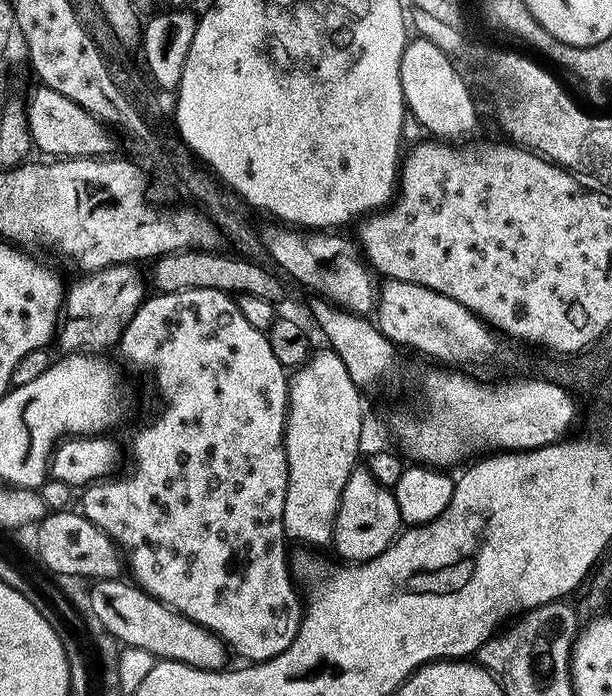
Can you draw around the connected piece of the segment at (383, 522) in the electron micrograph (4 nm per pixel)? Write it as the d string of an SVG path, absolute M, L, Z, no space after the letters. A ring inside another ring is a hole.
M357 466L350 474L350 482L346 482L346 490L342 494L340 513L336 519L336 535L334 549L344 562L353 565L365 564L382 554L391 544L396 543L402 532L402 521L398 502L391 491L388 492L376 481L370 469Z

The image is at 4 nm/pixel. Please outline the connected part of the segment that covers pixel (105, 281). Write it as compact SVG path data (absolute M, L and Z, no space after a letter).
M119 264L101 272L93 272L83 277L81 284L76 284L66 292L66 316L72 321L63 325L58 336L61 353L64 354L104 354L107 348L115 349L121 336L127 330L134 314L143 306L146 299L144 280L140 277L139 267Z

